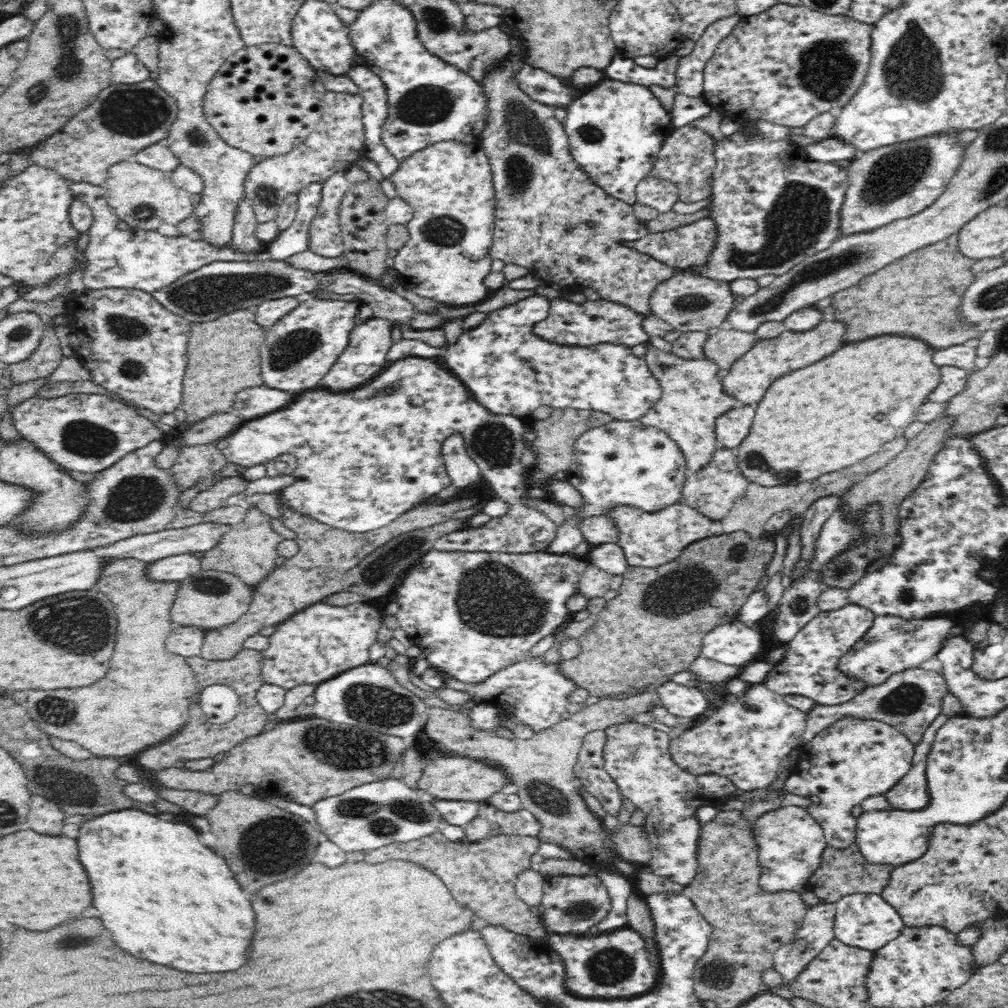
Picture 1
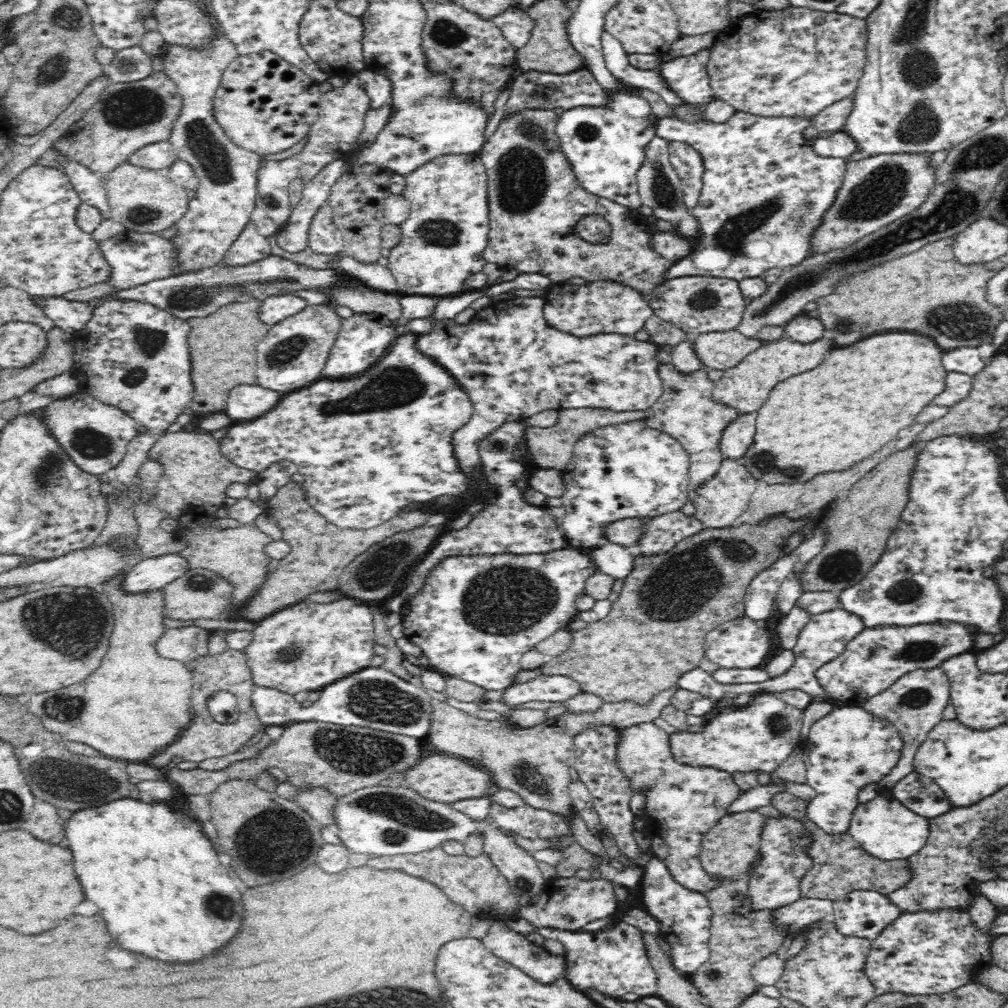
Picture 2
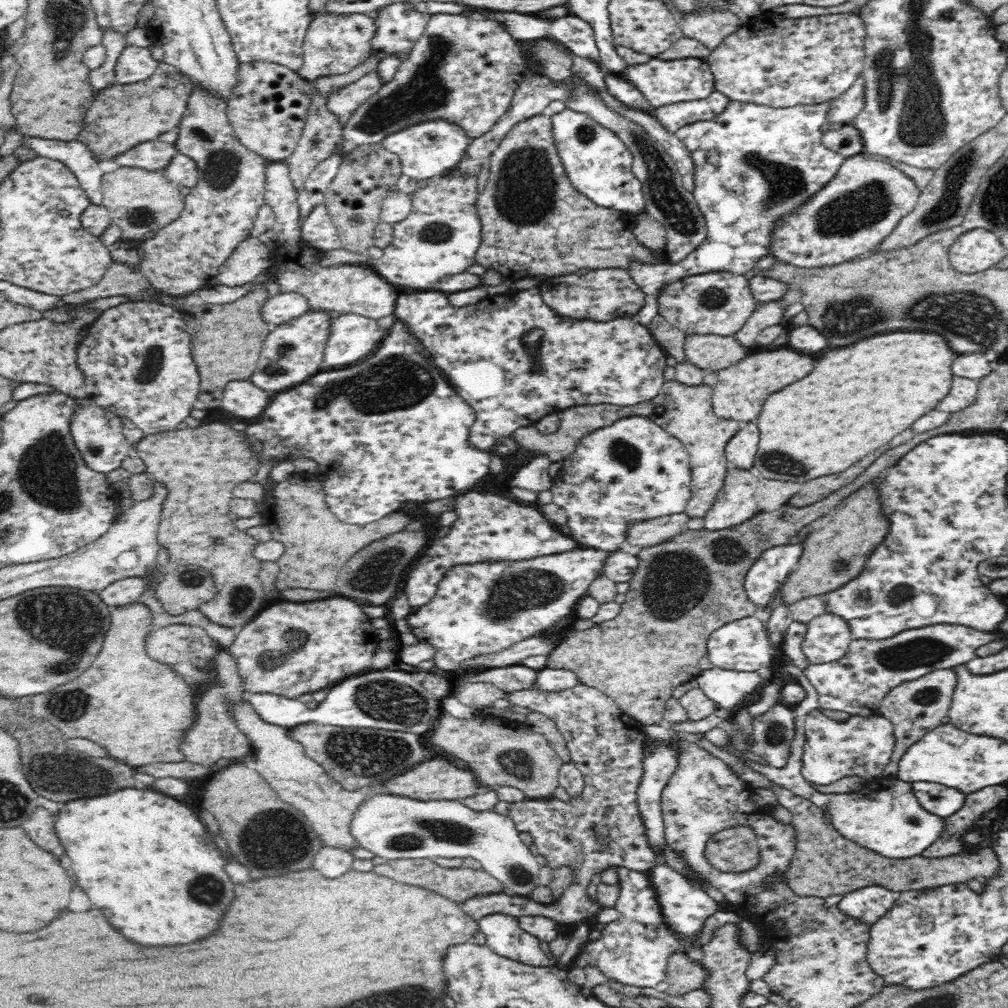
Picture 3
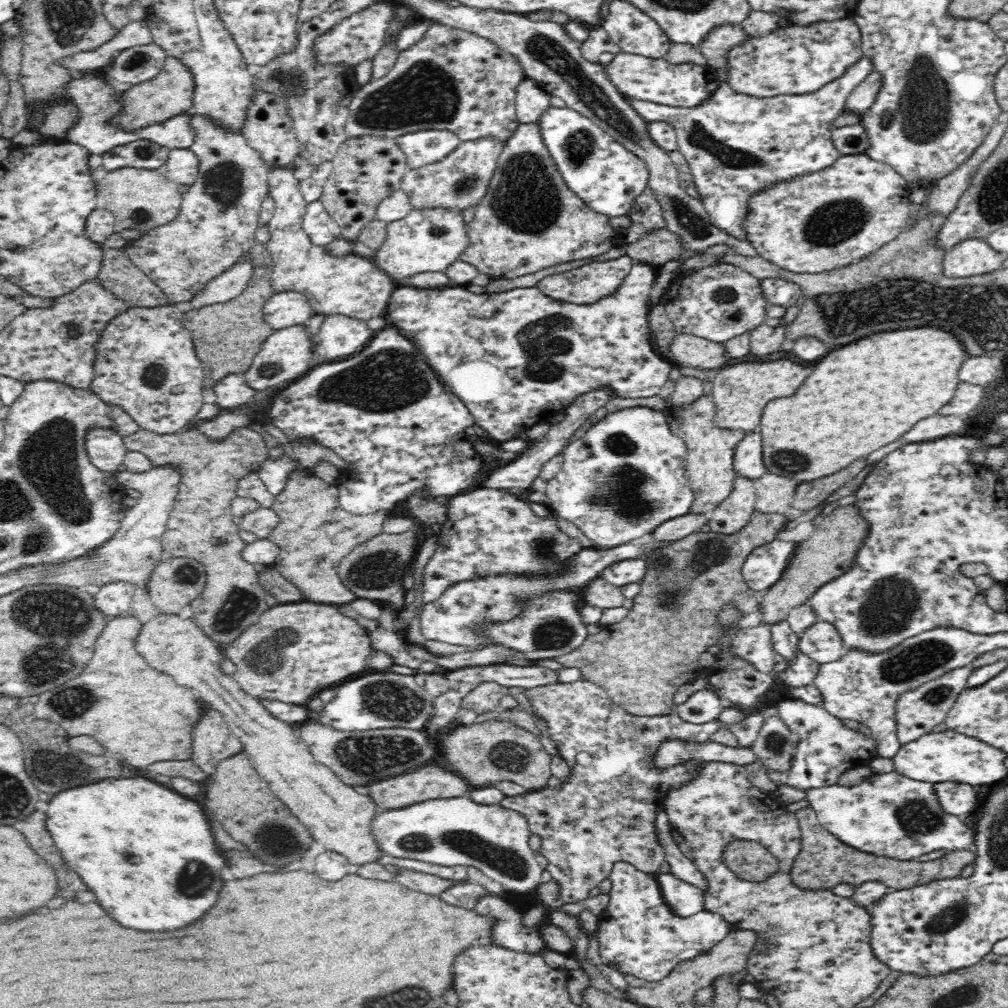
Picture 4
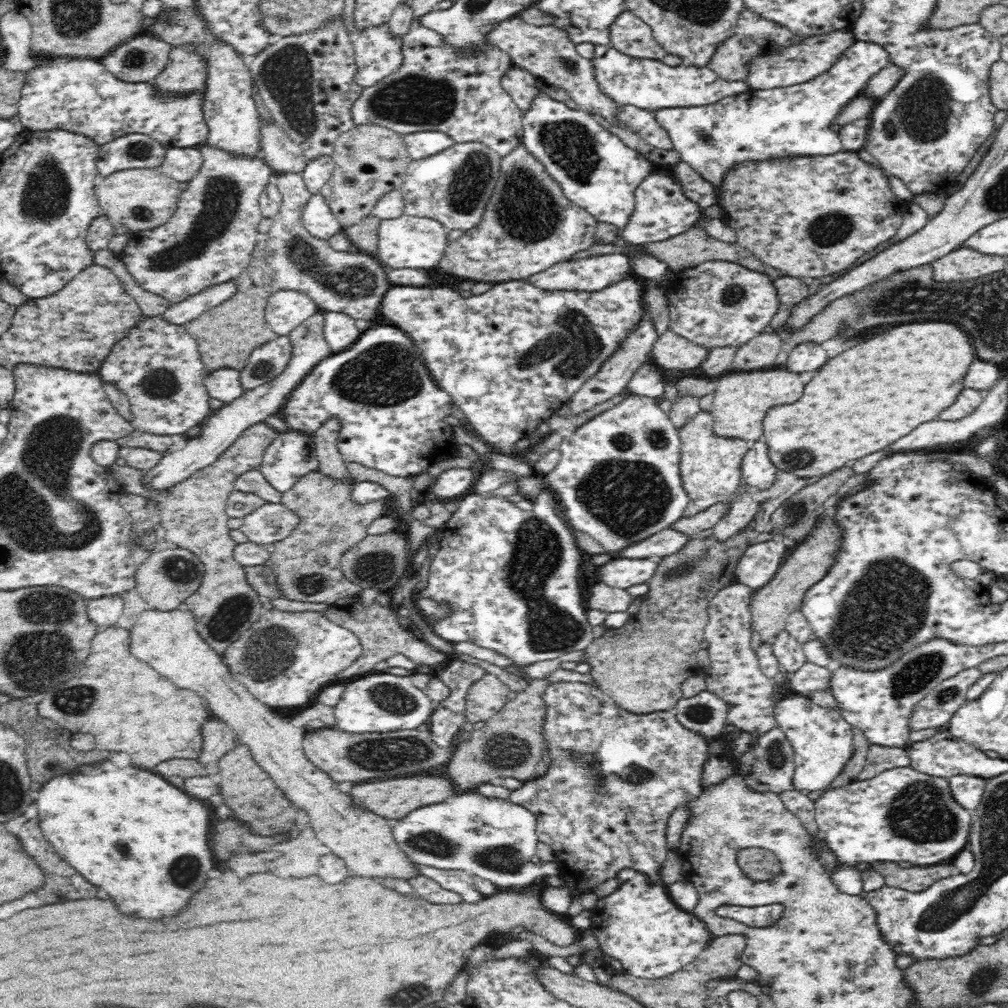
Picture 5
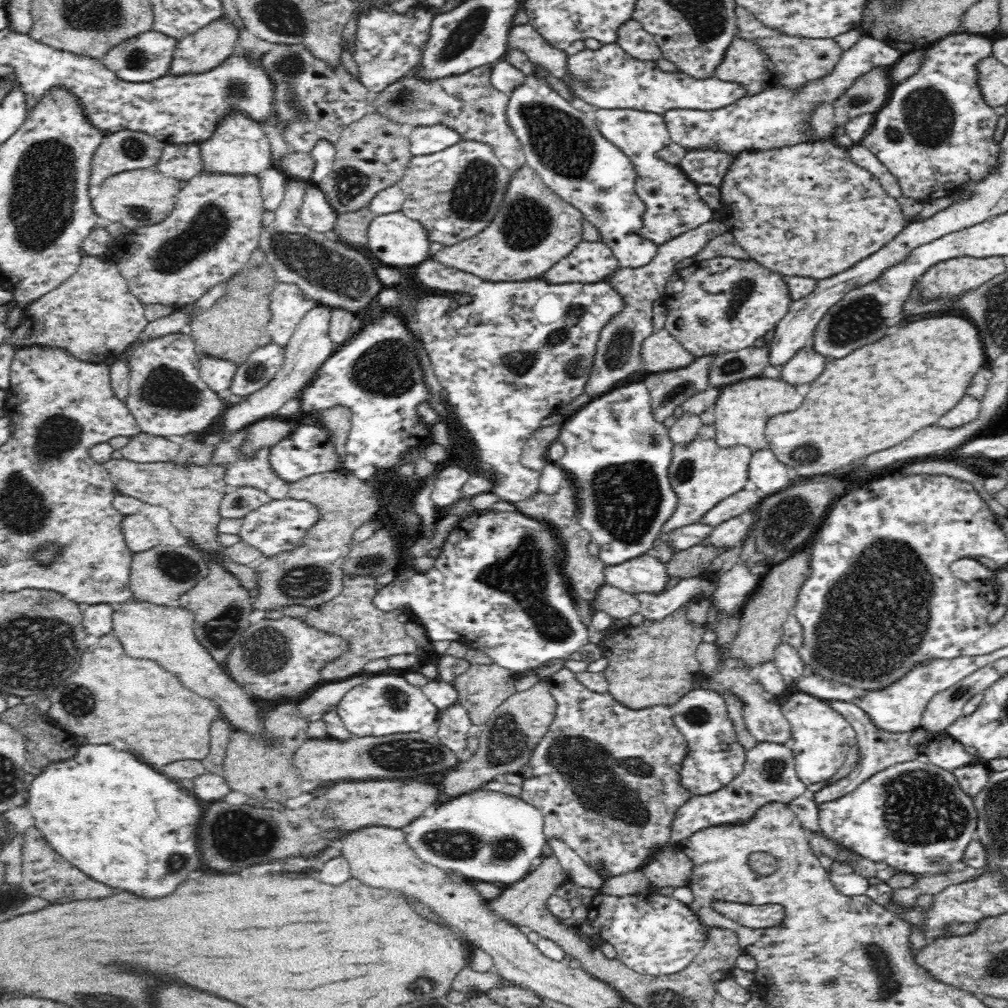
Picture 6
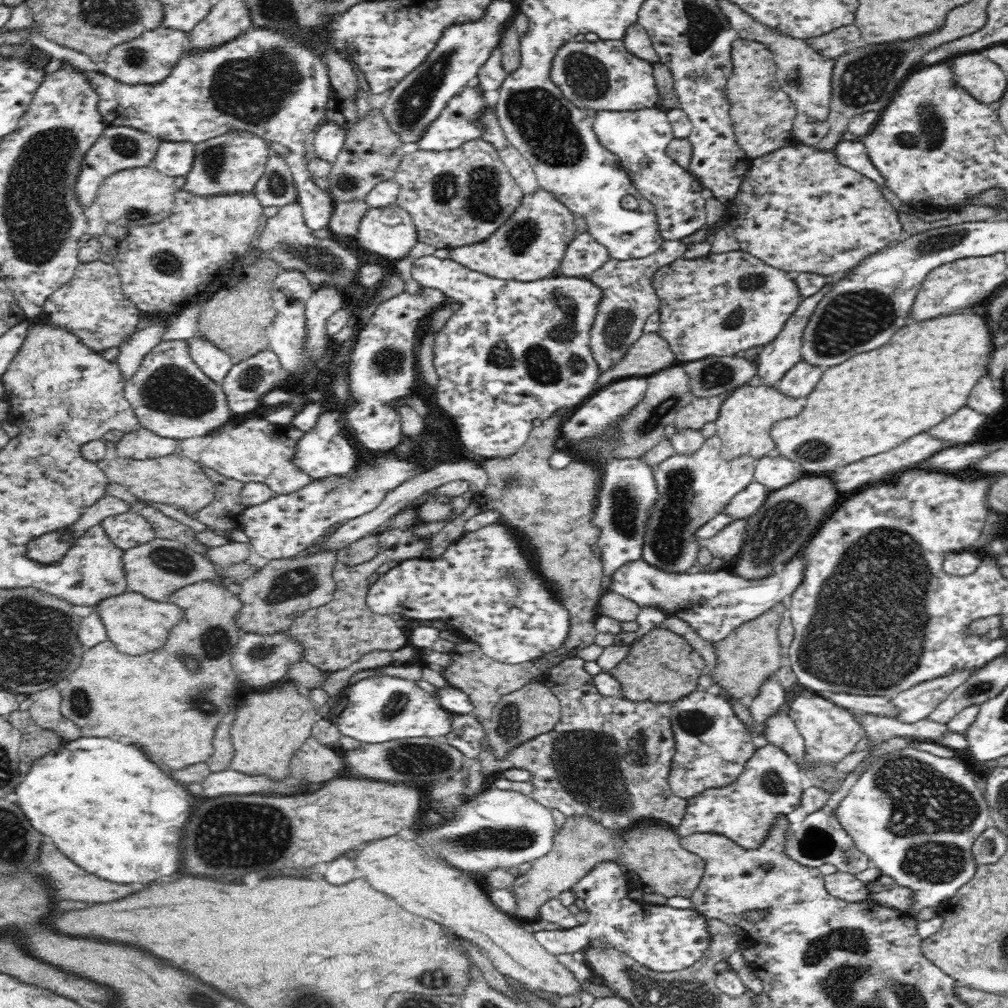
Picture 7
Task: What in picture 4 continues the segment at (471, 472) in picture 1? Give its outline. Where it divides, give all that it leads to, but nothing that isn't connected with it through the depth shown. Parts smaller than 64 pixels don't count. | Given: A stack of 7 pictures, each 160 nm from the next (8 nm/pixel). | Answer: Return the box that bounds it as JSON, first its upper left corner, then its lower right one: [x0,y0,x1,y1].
[388,260,674,442]

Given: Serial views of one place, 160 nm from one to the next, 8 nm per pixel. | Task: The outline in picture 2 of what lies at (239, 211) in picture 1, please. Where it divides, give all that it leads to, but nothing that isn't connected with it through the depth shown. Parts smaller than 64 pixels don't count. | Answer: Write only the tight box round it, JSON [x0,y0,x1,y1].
[223,220,272,266]

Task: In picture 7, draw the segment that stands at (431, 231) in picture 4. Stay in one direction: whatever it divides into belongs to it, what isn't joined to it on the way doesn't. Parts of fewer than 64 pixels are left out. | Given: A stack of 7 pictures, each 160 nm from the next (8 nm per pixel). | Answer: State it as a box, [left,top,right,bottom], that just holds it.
[356,204,419,262]

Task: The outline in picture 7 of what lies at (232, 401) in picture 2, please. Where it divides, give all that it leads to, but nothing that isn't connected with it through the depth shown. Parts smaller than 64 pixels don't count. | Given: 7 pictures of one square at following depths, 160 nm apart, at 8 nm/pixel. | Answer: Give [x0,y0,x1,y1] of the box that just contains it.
[189,337,234,386]

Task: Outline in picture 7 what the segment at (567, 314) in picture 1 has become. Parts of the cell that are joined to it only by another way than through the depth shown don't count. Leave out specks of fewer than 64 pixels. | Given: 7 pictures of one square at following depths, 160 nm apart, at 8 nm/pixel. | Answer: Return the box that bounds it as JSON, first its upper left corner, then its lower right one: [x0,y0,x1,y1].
[556,232,610,279]

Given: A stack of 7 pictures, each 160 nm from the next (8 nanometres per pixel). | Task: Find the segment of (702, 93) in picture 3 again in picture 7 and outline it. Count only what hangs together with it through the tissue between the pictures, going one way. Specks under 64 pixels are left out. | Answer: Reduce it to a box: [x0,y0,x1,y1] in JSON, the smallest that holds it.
[551,40,663,111]

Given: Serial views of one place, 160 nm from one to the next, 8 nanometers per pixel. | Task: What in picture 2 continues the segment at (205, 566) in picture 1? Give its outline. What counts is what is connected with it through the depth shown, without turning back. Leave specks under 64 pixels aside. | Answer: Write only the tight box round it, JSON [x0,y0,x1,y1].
[148,432,273,608]

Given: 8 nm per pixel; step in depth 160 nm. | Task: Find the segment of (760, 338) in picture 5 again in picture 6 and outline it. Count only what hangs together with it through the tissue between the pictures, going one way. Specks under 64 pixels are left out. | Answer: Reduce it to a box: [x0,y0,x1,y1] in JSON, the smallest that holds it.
[709,345,770,387]

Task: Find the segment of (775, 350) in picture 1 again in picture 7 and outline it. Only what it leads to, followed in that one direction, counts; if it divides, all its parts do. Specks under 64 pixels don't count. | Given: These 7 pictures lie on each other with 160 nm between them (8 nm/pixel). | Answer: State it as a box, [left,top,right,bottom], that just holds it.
[715,383,806,460]

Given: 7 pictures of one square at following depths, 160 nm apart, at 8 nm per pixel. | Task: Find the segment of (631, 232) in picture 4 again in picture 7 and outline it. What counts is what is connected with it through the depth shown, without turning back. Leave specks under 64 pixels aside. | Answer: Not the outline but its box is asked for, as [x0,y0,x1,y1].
[593,110,706,239]

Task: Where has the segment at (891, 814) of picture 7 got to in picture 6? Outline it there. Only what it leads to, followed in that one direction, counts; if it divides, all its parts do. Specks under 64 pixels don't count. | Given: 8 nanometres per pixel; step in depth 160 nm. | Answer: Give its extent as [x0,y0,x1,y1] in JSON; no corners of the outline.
[818,758,978,875]

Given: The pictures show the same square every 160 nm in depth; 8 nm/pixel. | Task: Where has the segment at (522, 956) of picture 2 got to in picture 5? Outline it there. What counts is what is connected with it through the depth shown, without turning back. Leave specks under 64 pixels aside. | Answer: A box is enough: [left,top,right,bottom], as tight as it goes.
[412,862,486,903]

